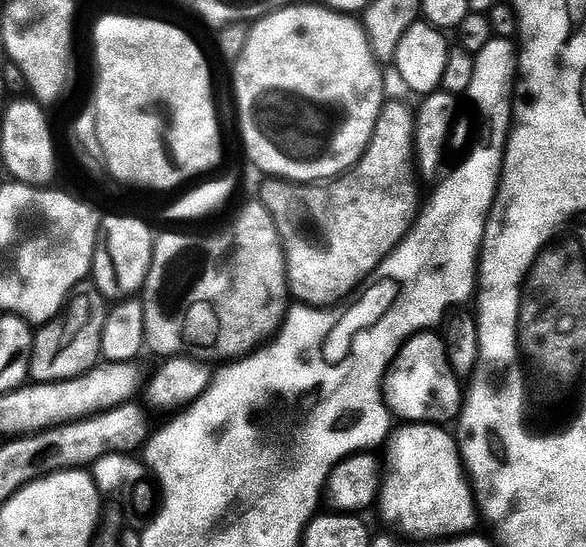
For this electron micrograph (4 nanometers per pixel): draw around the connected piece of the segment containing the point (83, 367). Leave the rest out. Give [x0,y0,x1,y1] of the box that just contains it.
[28,289,110,383]

